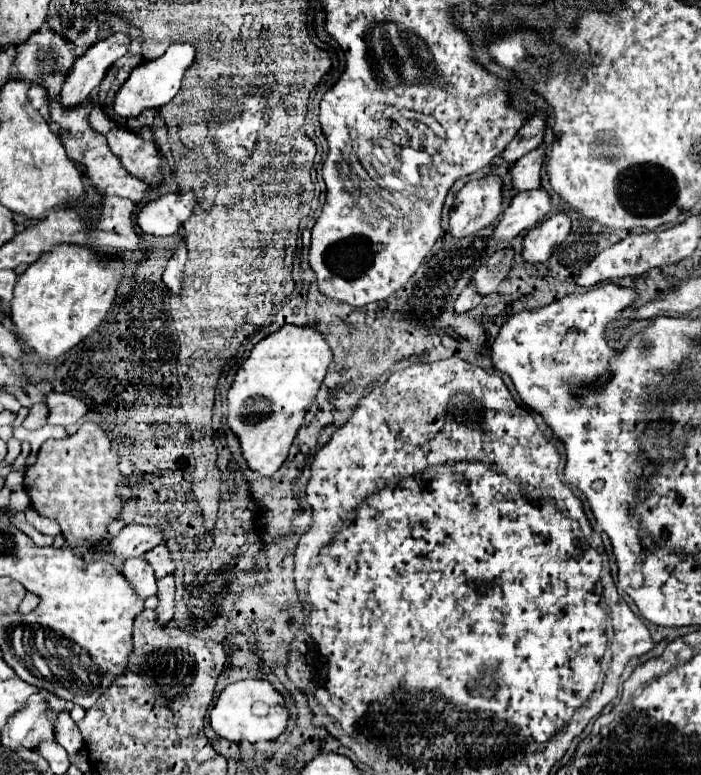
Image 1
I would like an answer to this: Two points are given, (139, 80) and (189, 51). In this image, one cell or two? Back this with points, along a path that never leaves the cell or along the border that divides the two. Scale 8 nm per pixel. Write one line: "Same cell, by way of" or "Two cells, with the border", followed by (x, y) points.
Same cell, by way of (164, 68)

